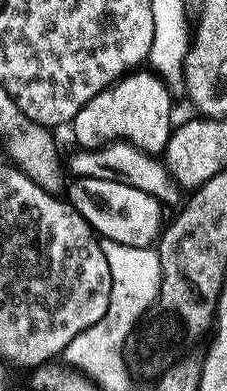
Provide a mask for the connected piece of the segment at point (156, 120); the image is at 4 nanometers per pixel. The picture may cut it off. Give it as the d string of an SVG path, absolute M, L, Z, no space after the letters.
M142 68L118 79L107 90L101 90L80 112L76 112L72 123L74 138L82 148L101 148L112 142L129 142L145 154L161 155L170 138L170 102L172 95L157 74Z

